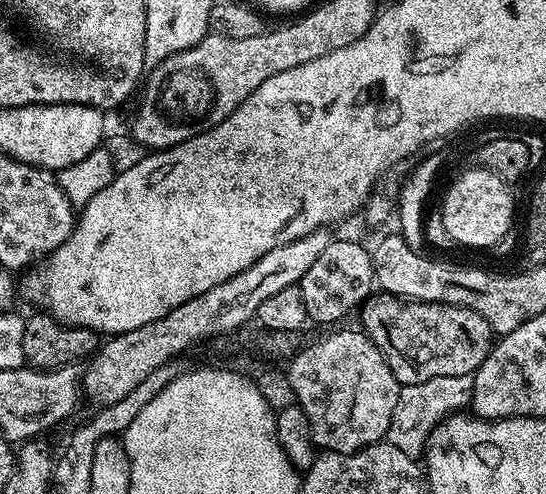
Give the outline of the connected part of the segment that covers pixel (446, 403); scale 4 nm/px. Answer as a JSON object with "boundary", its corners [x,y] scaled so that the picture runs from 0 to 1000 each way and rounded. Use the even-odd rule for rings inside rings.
{"boundary":[[[853,757],[852,761],[800,761],[793,769],[778,769],[778,777],[733,781],[712,891],[727,907],[734,907],[734,915],[755,923],[773,921],[800,858],[819,840],[839,838],[850,826],[861,824],[863,787],[868,775],[868,763]]]}

